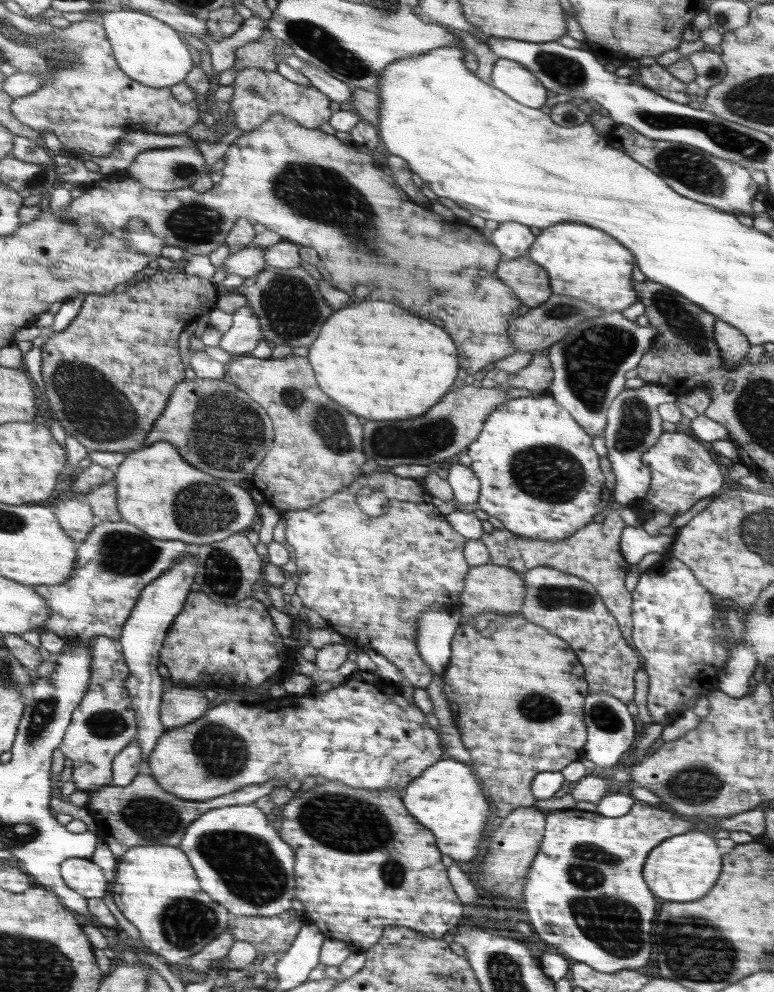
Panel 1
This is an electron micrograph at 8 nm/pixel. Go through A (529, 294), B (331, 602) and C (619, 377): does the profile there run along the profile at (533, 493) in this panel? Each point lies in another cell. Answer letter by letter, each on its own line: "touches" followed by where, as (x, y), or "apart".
A: apart
B: apart
C: touches (569, 413)

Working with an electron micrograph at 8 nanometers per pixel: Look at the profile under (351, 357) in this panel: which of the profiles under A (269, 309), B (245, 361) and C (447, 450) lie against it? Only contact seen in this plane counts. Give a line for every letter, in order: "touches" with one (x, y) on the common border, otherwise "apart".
A: touches (320, 328)
B: touches (325, 392)
C: touches (414, 416)

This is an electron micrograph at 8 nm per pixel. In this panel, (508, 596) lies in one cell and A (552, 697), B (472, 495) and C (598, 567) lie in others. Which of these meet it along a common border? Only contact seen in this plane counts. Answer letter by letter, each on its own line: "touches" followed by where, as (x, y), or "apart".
A: touches (497, 613)
B: apart
C: touches (506, 566)

